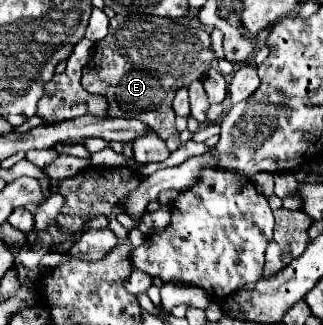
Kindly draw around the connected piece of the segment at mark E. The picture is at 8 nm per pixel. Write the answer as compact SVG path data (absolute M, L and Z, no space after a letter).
M114 16L110 20L110 32L104 40L96 42L94 46L94 58L84 68L82 74L82 86L92 94L102 94L110 102L110 116L124 116L124 118L136 118L150 126L162 140L176 134L174 126L174 112L172 112L172 94L188 86L194 78L200 78L216 58L212 50L210 34L202 28L190 28L184 26L172 18L156 18L156 16L142 16L142 18L126 18L126 16Z

